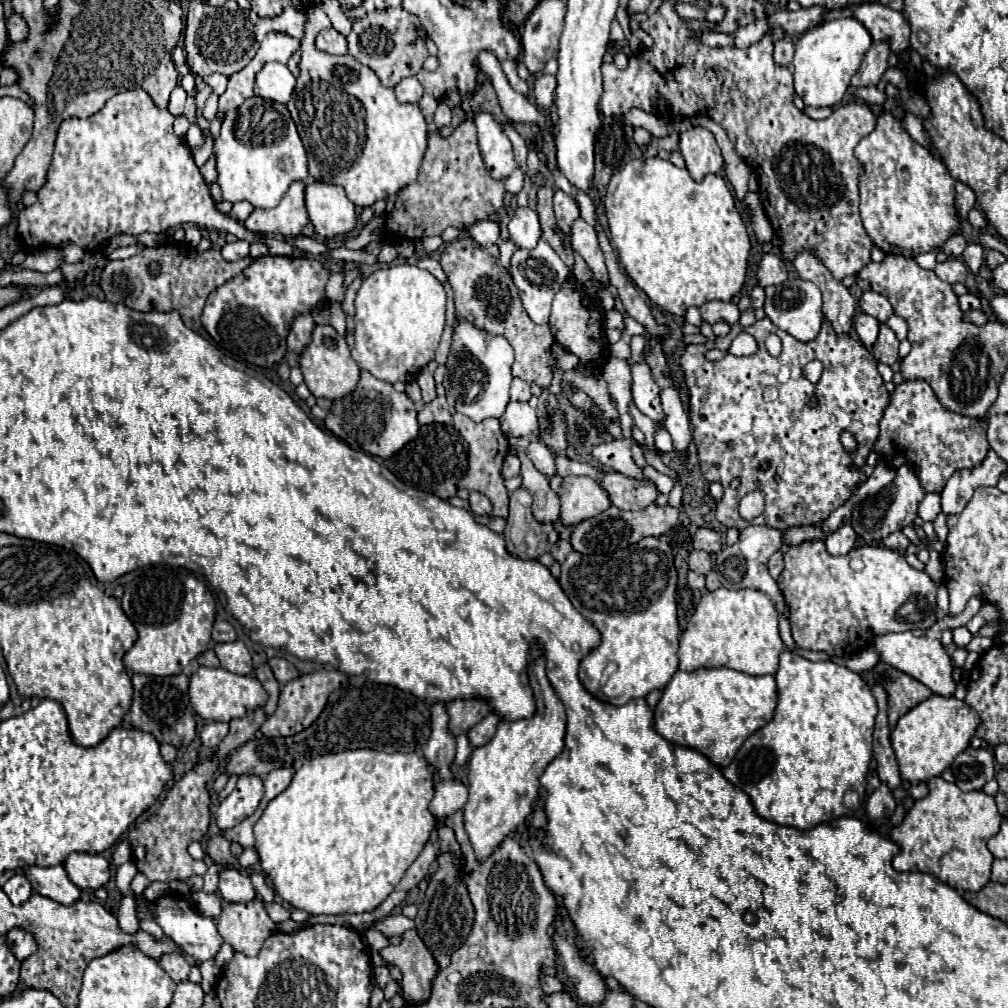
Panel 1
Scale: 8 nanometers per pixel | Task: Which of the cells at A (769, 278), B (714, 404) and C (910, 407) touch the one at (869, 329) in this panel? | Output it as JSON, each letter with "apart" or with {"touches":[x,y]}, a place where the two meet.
{"A":"apart","B":{"touches":[861,342]},"C":"apart"}

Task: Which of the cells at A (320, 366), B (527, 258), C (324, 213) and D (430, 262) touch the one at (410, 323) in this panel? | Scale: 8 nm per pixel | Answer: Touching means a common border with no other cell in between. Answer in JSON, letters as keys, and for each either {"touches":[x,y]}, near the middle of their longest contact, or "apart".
{"A":{"touches":[354,360]},"B":"apart","C":"apart","D":{"touches":[427,271]}}

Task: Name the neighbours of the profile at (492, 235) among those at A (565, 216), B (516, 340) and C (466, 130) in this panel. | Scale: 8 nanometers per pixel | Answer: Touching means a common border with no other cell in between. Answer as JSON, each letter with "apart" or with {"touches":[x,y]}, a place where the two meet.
{"A":"apart","B":{"touches":[479,243]},"C":{"touches":[477,221]}}

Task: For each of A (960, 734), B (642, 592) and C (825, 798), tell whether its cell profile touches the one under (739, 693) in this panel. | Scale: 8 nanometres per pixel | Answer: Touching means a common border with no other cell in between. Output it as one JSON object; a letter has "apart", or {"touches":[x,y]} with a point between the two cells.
{"A":"apart","B":{"touches":[670,679]},"C":{"touches":[760,727]}}

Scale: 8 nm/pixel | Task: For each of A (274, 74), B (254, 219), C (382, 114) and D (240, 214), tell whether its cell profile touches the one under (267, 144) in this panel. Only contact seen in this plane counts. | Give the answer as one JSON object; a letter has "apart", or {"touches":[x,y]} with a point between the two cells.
{"A":{"touches":[270,99]},"B":{"touches":[283,195]},"C":{"touches":[301,140]},"D":{"touches":[247,201]}}

